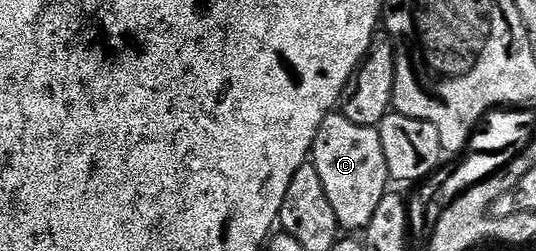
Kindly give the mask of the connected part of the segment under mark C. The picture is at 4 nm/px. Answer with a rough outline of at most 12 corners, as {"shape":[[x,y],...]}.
{"shape":[[331,113],[315,133],[338,228],[364,232],[391,186],[377,127]]}

